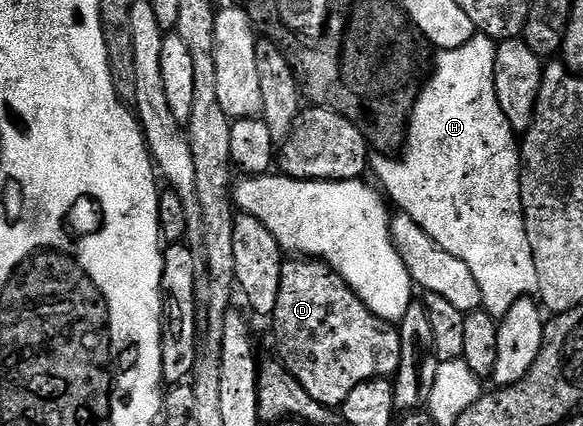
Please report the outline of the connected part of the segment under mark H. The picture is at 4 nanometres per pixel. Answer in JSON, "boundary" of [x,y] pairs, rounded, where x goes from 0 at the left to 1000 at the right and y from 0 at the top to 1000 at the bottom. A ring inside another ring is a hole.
{"boundary":[[[816,82],[804,92],[804,101],[798,101],[782,115],[762,115],[744,136],[743,169],[731,183],[726,211],[720,214],[719,230],[712,235],[712,249],[702,277],[698,329],[688,359],[691,378],[678,378],[684,373],[650,373],[645,387],[642,380],[640,406],[643,397],[645,411],[650,413],[652,427],[648,425],[648,432],[654,437],[655,451],[662,455],[669,479],[683,498],[702,505],[702,514],[708,514],[708,523],[715,523],[715,533],[722,533],[722,542],[729,542],[729,552],[736,552],[736,561],[743,561],[763,589],[770,589],[770,599],[784,599],[784,608],[791,608],[803,622],[804,636],[811,636],[811,655],[818,655],[818,674],[825,674],[827,723],[844,744],[861,749],[873,730],[873,721],[880,721],[880,711],[887,711],[897,697],[923,690],[925,657],[921,655],[921,627],[914,608],[914,589],[907,580],[907,552],[901,533],[901,514],[897,512],[894,401],[890,399],[894,340],[887,329],[883,305],[873,289],[873,279],[866,279],[866,261],[859,261],[859,242],[852,242],[852,204],[849,202],[851,113],[852,101],[844,87]]]}

